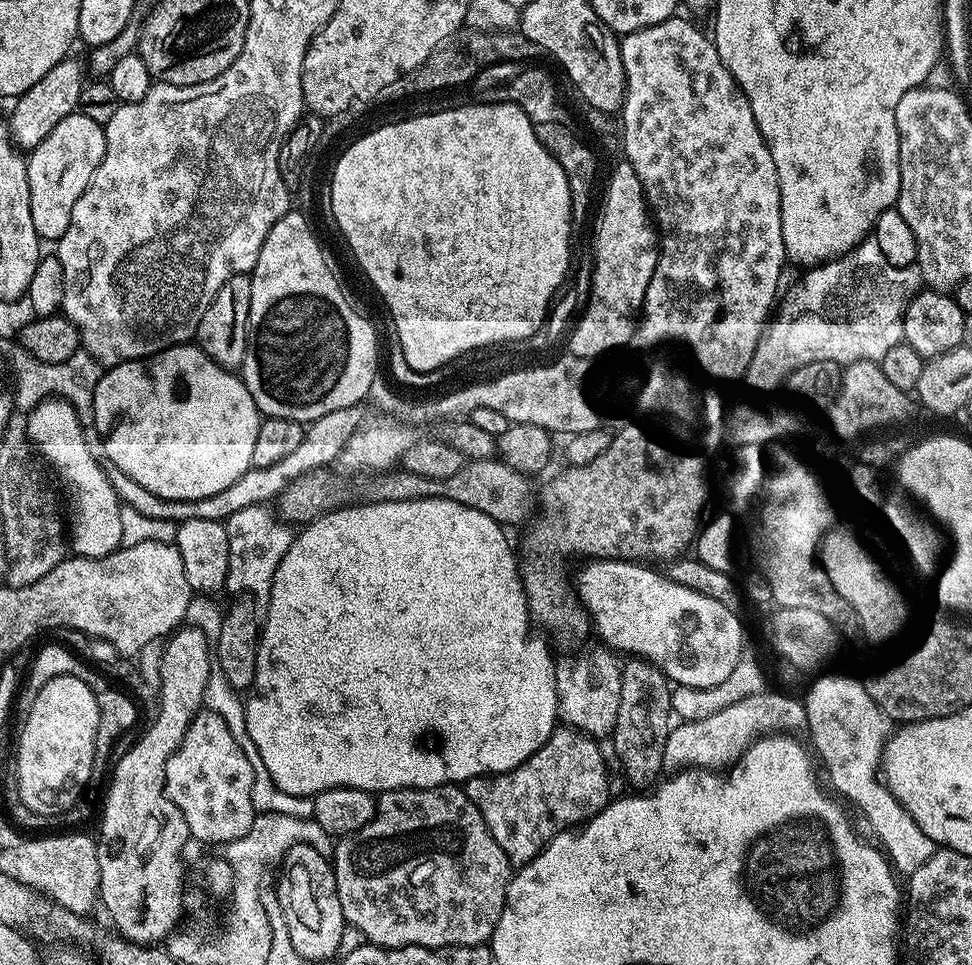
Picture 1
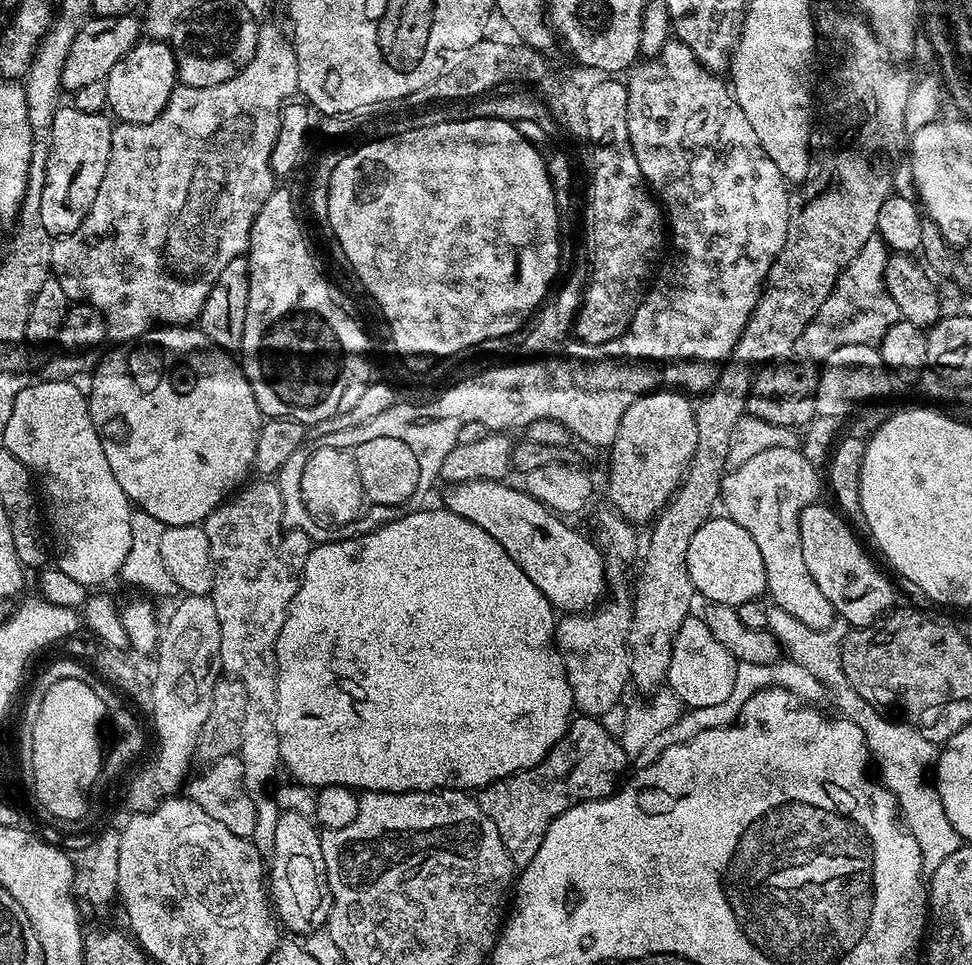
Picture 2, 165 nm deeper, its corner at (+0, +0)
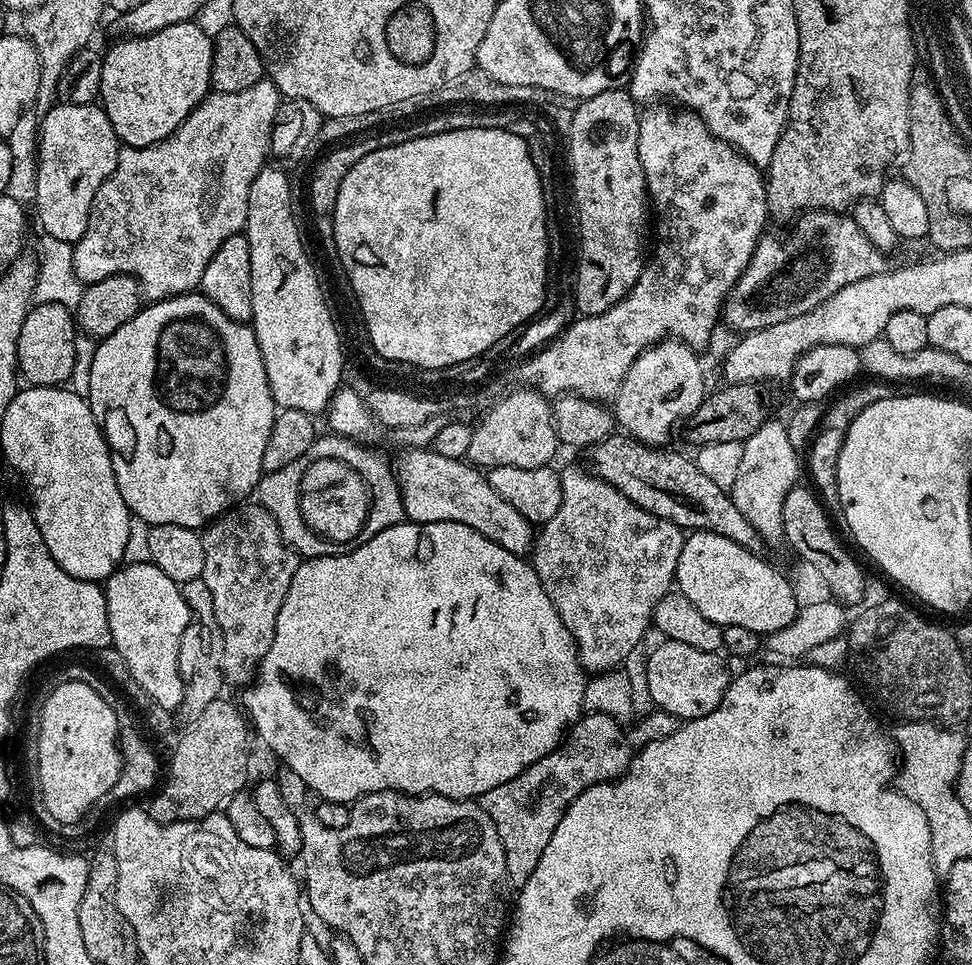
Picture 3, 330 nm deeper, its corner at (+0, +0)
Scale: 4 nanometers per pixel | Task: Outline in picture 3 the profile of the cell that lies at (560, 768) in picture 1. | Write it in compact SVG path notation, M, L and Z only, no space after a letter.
M589 712L581 715L575 724L569 727L560 747L556 748L546 758L538 758L518 778L510 778L510 782L502 782L502 786L494 786L494 790L486 790L486 794L479 797L478 803L485 814L494 822L494 830L502 842L502 850L506 854L506 874L508 884L513 889L519 890L534 874L534 866L538 866L538 858L542 858L542 850L546 850L550 842L550 834L562 822L562 814L574 802L578 794L582 794L595 784L607 784L620 779L628 771L629 760L624 756L624 751L630 747L625 729L622 724L606 714Z

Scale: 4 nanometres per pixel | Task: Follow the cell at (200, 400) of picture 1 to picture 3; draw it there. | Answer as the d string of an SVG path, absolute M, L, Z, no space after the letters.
M199 290L183 292L180 296L171 296L169 300L158 300L149 303L147 306L141 307L138 315L134 318L130 318L130 322L126 322L126 326L118 326L118 330L114 330L114 334L103 337L103 339L97 343L96 349L94 350L94 360L91 363L90 369L89 394L86 399L88 405L92 408L92 413L96 415L96 417L102 418L104 437L106 438L108 449L112 455L114 478L118 482L118 490L122 494L122 502L126 502L128 511L133 517L144 520L150 526L154 524L177 524L178 526L199 529L201 525L205 523L204 516L208 516L207 518L223 516L229 508L237 507L237 505L247 501L249 497L255 493L256 485L260 483L260 477L264 472L262 454L266 454L266 442L268 441L268 435L270 434L272 423L274 422L274 418L278 411L278 405L276 399L272 396L270 382L266 378L266 366L262 362L262 350L258 350L258 338L256 337L255 332L252 331L247 323L230 318L226 314L222 314L222 310L218 310L218 306L214 306L214 302L210 302L210 298L206 298L203 292Z

